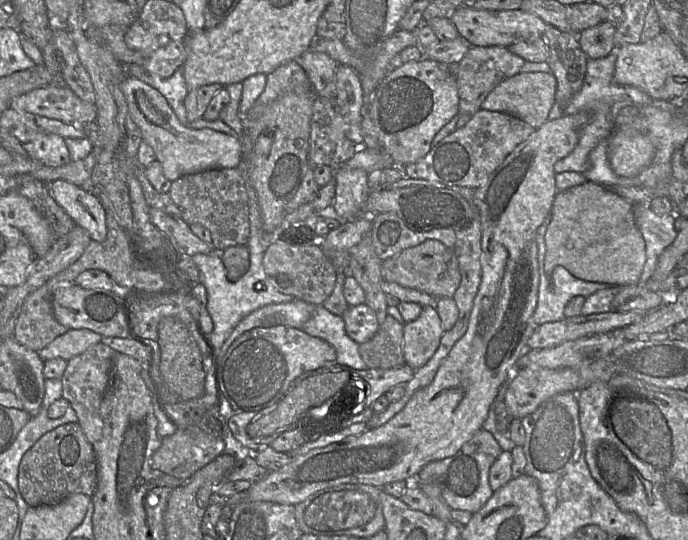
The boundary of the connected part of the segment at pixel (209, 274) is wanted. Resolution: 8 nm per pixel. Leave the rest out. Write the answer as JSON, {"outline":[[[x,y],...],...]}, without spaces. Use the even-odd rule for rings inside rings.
{"outline":[[[242,159],[237,168],[244,179],[248,195],[250,234],[247,248],[250,254],[249,270],[238,281],[232,283],[227,279],[226,269],[220,256],[220,252],[213,251],[208,254],[198,253],[191,256],[193,262],[201,273],[200,283],[202,283],[206,288],[208,299],[207,309],[214,324],[214,329],[212,333],[210,333],[210,338],[217,353],[219,353],[223,343],[229,337],[233,329],[248,314],[270,304],[285,303],[295,299],[291,295],[280,293],[274,289],[264,271],[264,253],[269,245],[276,241],[276,235],[275,233],[268,233],[263,229],[261,210],[257,194],[247,177],[246,161]],[[258,282],[262,282],[264,284],[264,288],[260,291],[255,289],[255,285]]]}

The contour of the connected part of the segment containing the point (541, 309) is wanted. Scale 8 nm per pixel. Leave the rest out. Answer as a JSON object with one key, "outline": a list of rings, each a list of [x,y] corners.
{"outline":[[[562,266],[554,267],[550,274],[545,273],[544,267],[539,267],[539,274],[538,302],[533,314],[533,322],[536,326],[564,319],[565,307],[573,297],[587,298],[611,286],[580,280]]]}

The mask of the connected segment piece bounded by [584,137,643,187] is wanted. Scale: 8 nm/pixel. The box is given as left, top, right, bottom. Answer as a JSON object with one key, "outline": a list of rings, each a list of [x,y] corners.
{"outline":[[[609,137],[602,140],[590,153],[590,165],[584,173],[586,180],[601,184],[605,187],[643,186],[638,177],[621,177],[616,175],[608,160]]]}

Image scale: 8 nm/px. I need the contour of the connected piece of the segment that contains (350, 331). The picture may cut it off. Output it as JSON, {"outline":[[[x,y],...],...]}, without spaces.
{"outline":[[[365,303],[349,306],[342,318],[347,335],[357,344],[369,341],[379,329],[375,314]]]}

